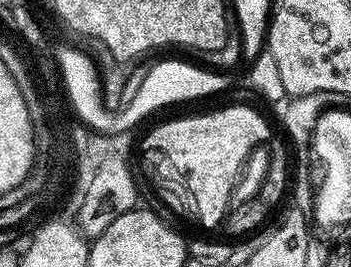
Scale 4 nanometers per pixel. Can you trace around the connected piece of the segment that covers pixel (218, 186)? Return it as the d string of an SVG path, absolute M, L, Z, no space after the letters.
M227 105L224 109L213 110L212 113L199 113L196 117L179 117L176 121L167 121L156 127L153 141L157 145L163 145L163 149L171 153L171 161L175 161L175 165L179 165L179 169L183 169L183 173L191 177L191 189L197 190L199 196L199 213L203 213L203 221L207 221L207 225L215 225L215 221L220 221L227 215L223 205L232 200L231 192L235 189L235 180L238 179L247 156L263 140L266 142L272 136L270 133L266 119L261 117L257 110L250 109L247 105Z

